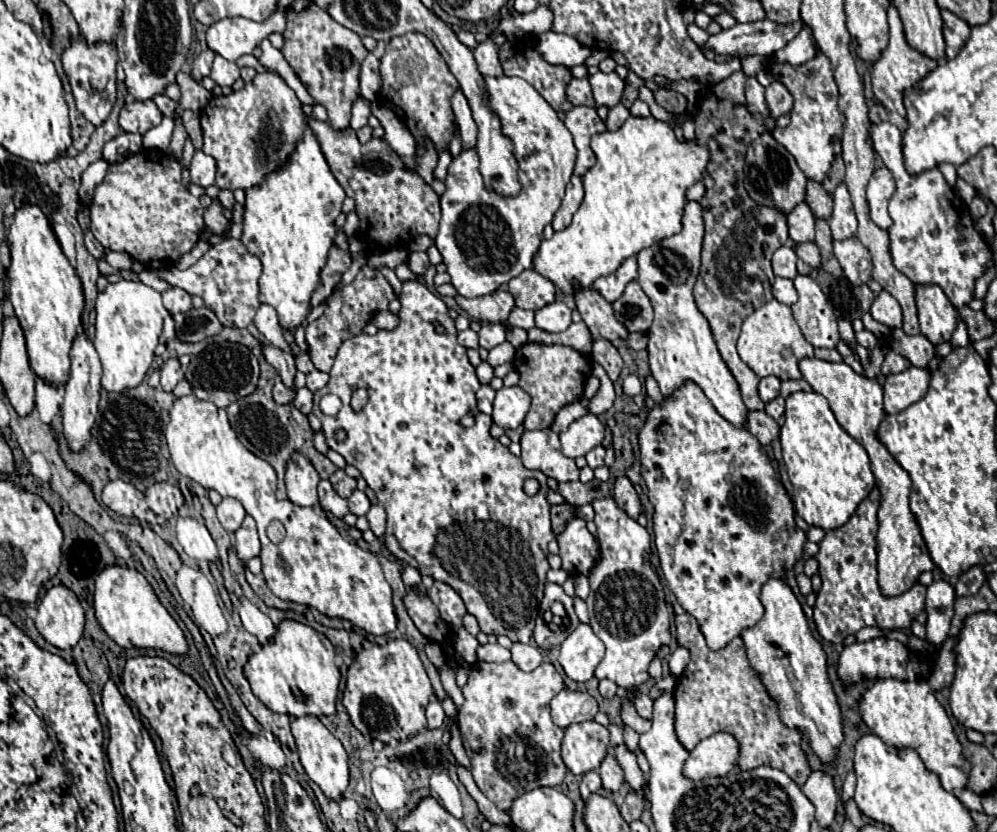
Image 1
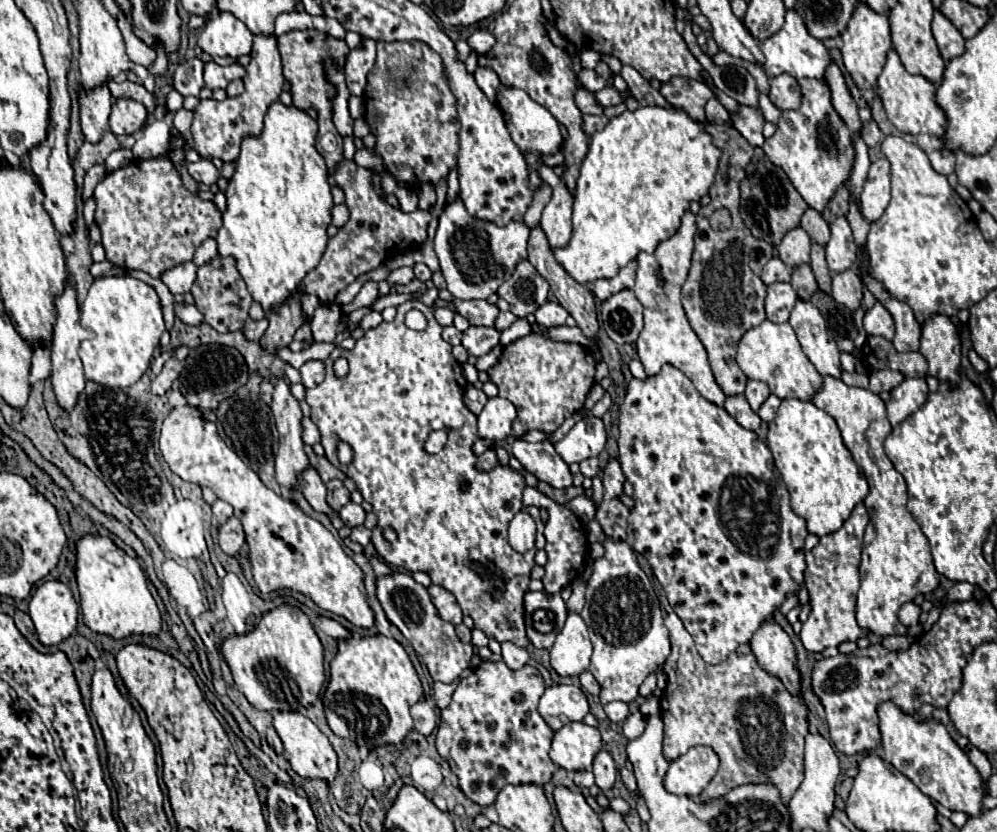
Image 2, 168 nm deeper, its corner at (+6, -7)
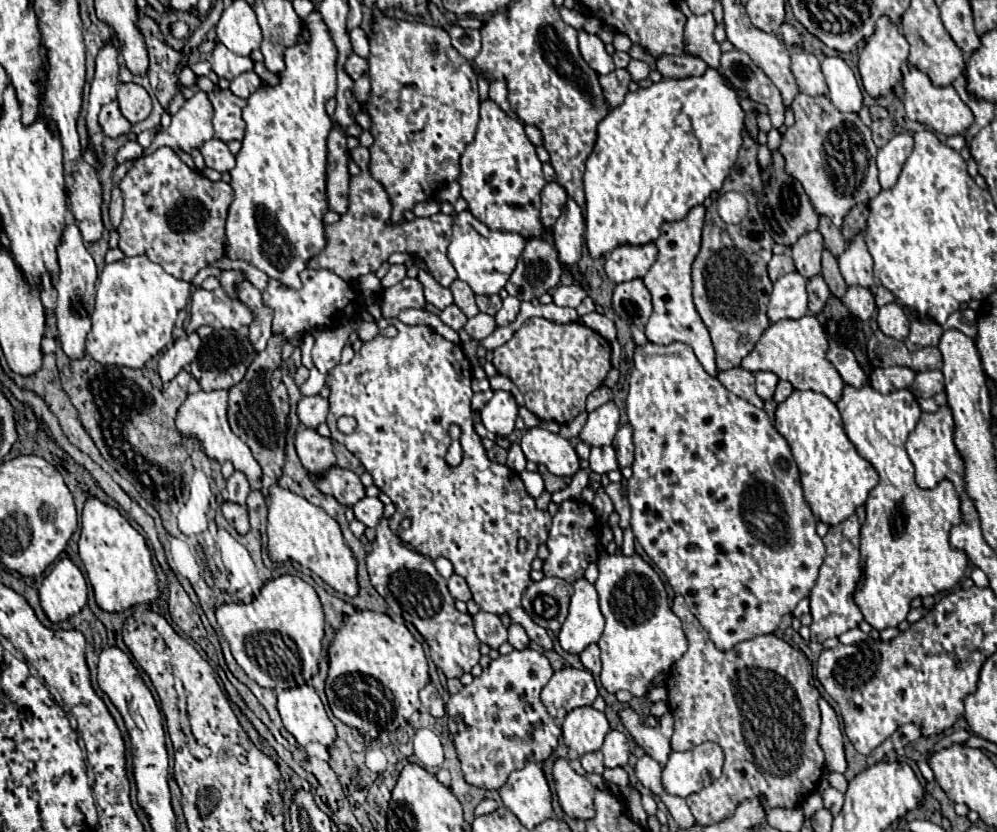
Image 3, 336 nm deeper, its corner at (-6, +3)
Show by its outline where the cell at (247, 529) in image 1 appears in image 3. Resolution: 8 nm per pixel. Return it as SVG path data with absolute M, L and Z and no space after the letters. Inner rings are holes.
M223 501L221 511L225 515L225 519L237 529L237 533L245 535L249 531L249 519L247 519L247 507L231 503L231 501Z

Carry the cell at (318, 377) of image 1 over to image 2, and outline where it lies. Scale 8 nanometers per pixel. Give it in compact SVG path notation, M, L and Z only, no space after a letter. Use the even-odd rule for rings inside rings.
M307 361L299 369L299 373L301 373L305 389L311 389L311 387L319 385L325 379L325 365L323 365L323 361Z

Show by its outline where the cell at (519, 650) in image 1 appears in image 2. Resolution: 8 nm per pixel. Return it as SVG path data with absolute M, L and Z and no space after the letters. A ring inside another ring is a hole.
M501 643L501 649L503 649L503 661L507 663L509 669L517 671L529 663L529 653L523 647L517 647L513 643Z

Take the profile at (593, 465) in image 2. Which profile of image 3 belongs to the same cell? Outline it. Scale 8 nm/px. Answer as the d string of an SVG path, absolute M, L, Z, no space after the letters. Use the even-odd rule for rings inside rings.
M611 445L593 447L589 463L591 463L591 471L595 471L595 473L609 473L609 471L619 469L617 455L615 455L615 449Z

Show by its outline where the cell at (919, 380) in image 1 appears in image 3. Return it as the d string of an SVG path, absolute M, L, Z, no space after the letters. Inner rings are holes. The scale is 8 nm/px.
M923 371L923 373L917 373L915 375L915 383L913 383L913 393L917 397L923 397L923 399L929 399L937 393L941 393L945 389L943 385L943 373L941 371Z

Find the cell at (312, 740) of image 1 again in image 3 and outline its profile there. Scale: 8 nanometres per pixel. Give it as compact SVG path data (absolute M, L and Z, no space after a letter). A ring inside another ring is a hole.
M297 685L279 691L277 709L285 729L301 747L309 745L311 741L319 741L329 747L335 741L335 727L313 687Z

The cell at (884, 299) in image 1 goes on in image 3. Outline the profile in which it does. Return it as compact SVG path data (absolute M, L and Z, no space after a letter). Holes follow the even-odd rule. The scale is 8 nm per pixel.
M889 303L877 311L879 329L897 341L903 341L909 335L909 317L897 303Z

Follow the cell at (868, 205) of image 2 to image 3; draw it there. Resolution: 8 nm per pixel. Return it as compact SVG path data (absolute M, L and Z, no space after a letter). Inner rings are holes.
M907 131L893 135L889 139L889 143L879 149L877 169L879 169L881 189L889 189L889 187L893 187L893 183L897 183L903 163L907 161L911 151L913 151L913 135Z

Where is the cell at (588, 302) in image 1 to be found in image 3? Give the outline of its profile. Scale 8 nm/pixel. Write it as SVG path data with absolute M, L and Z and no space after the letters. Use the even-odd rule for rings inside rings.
M547 183L541 191L541 221L545 227L553 227L567 201L567 193L559 183Z

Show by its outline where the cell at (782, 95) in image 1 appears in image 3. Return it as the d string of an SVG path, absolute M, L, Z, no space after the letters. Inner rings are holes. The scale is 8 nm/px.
M793 51L791 55L791 69L793 75L797 79L797 83L801 83L801 91L817 97L817 95L827 95L829 87L825 83L823 71L821 71L821 61L805 51Z

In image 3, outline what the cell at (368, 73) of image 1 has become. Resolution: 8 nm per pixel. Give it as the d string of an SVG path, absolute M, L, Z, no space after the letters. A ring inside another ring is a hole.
M351 53L351 55L347 57L347 61L345 61L345 73L347 73L353 81L357 81L357 79L367 71L367 67L369 67L367 59L361 59L361 57L355 55L355 53Z

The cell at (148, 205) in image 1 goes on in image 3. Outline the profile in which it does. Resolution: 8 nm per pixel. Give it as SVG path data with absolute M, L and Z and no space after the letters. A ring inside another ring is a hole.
M161 147L153 155L137 159L137 163L131 167L131 171L121 179L119 183L125 199L125 211L123 221L119 225L119 247L125 255L147 255L155 263L161 263L165 271L171 275L177 275L179 279L191 281L203 267L213 265L225 255L225 221L227 221L227 209L233 201L233 189L223 181L209 181L193 173L175 153L171 147ZM193 207L193 213L187 211L187 215L175 217L177 209L189 209Z

